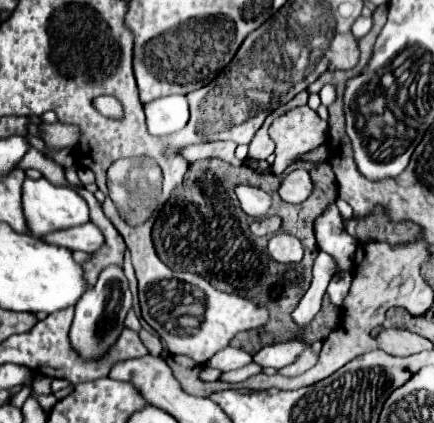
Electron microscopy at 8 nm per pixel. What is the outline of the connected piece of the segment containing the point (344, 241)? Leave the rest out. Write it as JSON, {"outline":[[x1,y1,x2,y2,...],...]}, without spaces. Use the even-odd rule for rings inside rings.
{"outline":[[330,204,322,212,322,216,316,218,314,232,316,232,316,240,318,240,320,250,328,252,330,256,336,256,342,272,353,268,353,254,357,249,358,242,344,230,344,220,342,220,336,204]]}

